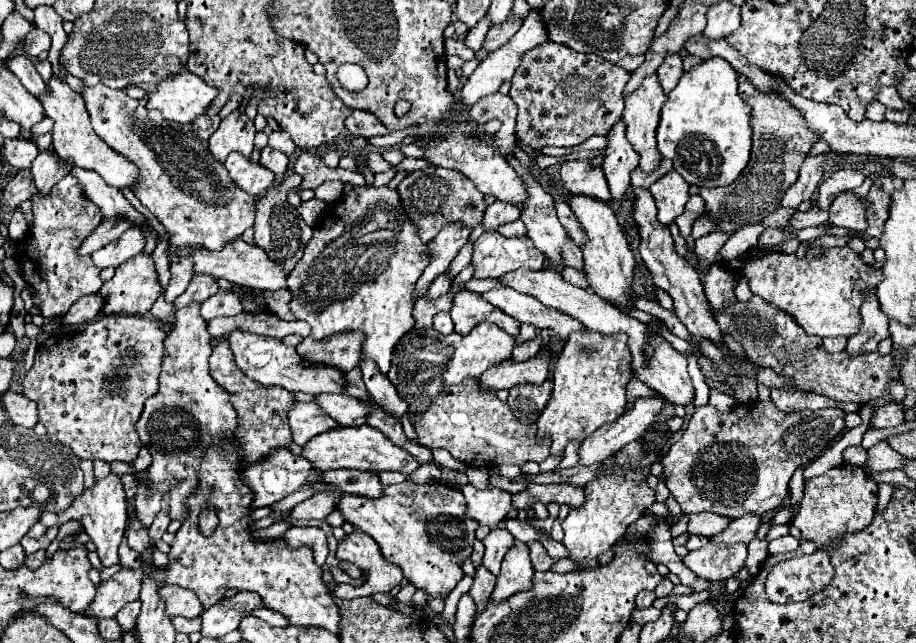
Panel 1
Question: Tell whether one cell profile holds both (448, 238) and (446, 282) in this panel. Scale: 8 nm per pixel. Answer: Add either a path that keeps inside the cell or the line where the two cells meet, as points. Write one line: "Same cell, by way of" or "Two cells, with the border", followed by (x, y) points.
Two cells, with the border (427, 295), (428, 288), (431, 286), (432, 280), (434, 280), (436, 276), (442, 274), (442, 272), (445, 272), (447, 269), (449, 269)

